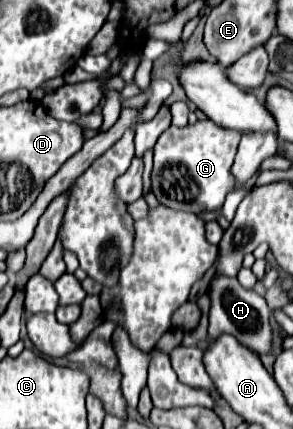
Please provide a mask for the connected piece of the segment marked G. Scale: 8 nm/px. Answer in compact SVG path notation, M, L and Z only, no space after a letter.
M211 119L197 121L195 125L175 127L171 125L155 143L153 155L153 193L171 209L203 213L223 207L229 191L235 187L231 165L237 153L239 133L235 129L223 129Z

